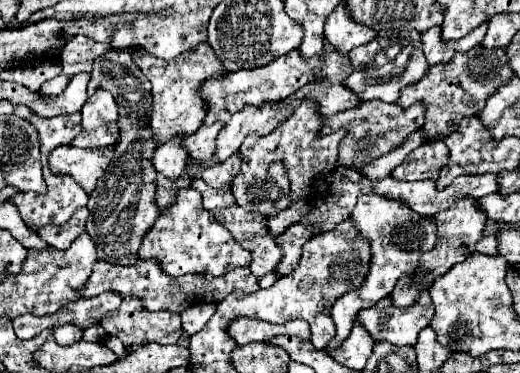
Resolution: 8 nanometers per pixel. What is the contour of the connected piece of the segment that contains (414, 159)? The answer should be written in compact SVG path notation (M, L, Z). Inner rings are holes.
M429 142L423 144L419 148L415 148L395 170L393 170L393 178L395 180L437 180L439 172L449 164L449 152L447 146L443 142Z

